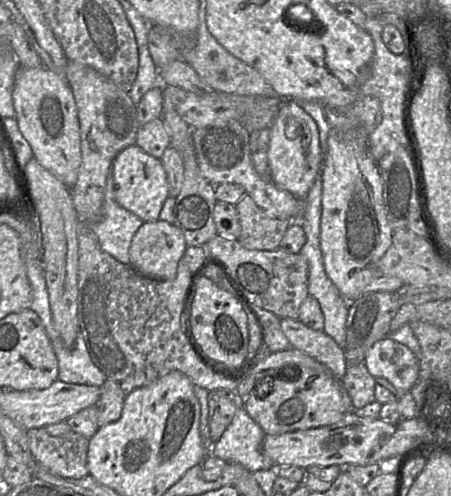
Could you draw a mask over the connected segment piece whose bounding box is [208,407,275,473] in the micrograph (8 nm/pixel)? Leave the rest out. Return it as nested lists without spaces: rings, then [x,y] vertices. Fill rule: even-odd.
[[[241,407],[220,438],[212,444],[208,455],[240,464],[252,473],[270,469],[275,464],[262,451],[264,437],[261,427]]]

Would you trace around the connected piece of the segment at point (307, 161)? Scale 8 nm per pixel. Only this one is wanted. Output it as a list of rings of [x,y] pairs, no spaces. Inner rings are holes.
[[[282,99],[282,105],[269,127],[268,165],[270,180],[279,188],[288,191],[296,198],[304,199],[313,185],[321,162],[319,131],[313,118],[292,99]]]

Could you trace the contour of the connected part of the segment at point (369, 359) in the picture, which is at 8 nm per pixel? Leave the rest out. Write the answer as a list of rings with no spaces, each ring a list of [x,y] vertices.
[[[385,337],[369,348],[364,360],[374,378],[388,380],[400,392],[408,392],[416,384],[420,360],[405,345]]]

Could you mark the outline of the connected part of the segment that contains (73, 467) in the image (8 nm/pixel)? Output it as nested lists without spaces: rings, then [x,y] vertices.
[[[45,428],[26,431],[29,448],[36,463],[51,474],[80,479],[88,475],[89,439],[74,431],[61,436],[50,435]]]

